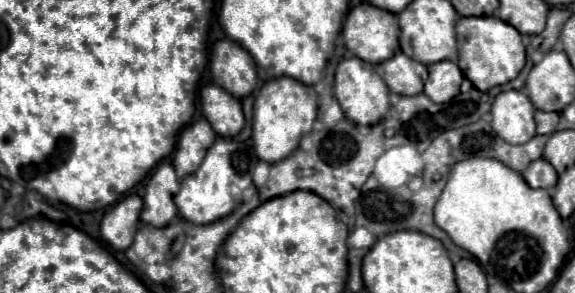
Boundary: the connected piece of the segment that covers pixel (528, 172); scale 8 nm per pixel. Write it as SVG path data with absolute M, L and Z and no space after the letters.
M544 158L534 160L524 172L522 172L524 180L532 186L532 188L554 188L556 186L556 170L552 168L552 164L548 164Z

